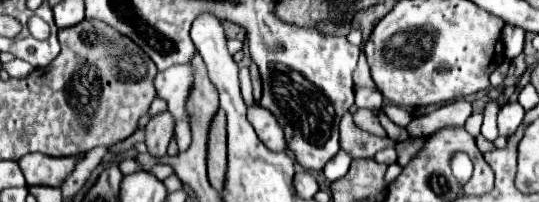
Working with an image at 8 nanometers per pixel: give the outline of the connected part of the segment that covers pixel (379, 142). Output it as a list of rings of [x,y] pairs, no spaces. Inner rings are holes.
[[[346,113],[340,123],[340,145],[352,157],[374,157],[380,149],[396,145],[396,143],[388,137],[376,137],[358,129],[352,121],[352,115]]]

